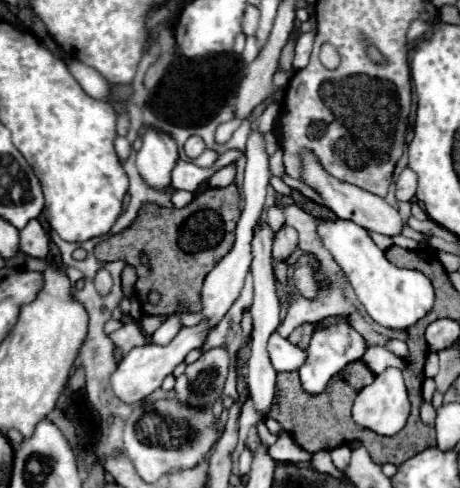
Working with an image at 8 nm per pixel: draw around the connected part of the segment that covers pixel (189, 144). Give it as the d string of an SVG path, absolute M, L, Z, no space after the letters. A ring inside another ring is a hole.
M192 135L192 137L186 141L184 151L186 151L186 155L188 155L188 157L198 157L198 155L204 151L204 141L202 141L200 137Z

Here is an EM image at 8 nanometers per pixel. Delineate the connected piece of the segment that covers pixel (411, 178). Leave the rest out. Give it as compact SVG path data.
M404 169L396 181L396 199L398 201L412 201L416 195L416 173L412 169Z

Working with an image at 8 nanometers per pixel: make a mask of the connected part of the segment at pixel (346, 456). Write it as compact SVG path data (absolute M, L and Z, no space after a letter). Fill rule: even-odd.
M340 445L340 447L336 447L336 449L332 449L330 451L330 455L332 455L332 461L334 461L334 465L340 469L340 471L344 471L344 467L350 463L350 447L348 445Z

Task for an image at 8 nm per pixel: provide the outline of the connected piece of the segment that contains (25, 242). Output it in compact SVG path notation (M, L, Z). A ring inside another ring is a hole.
M38 219L28 221L28 225L24 229L20 229L20 251L28 253L32 257L40 257L40 259L48 257L48 253L50 253L48 237Z

